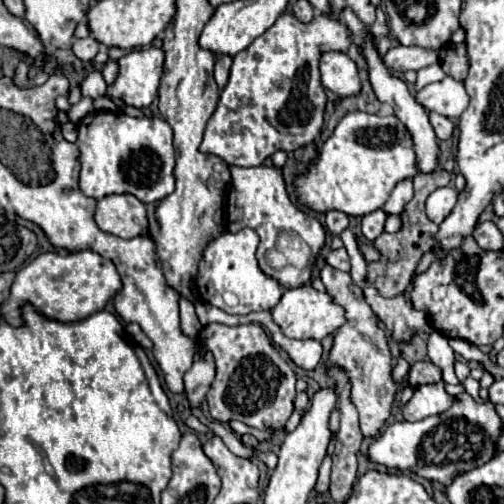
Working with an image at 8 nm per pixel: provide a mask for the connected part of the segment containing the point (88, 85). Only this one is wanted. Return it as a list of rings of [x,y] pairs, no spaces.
[[[91,71],[87,75],[87,79],[81,83],[83,97],[97,99],[97,97],[103,97],[105,91],[107,91],[107,83],[105,83],[105,79],[103,79],[103,75],[99,71]]]

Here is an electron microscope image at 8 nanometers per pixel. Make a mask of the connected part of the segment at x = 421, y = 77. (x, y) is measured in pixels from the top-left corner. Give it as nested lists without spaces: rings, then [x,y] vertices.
[[[436,63],[429,67],[425,67],[417,71],[417,80],[415,82],[415,88],[417,91],[421,90],[426,85],[440,81],[446,76],[441,65]]]

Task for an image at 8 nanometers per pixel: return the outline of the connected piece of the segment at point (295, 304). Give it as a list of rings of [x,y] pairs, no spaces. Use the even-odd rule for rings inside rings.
[[[301,285],[295,289],[287,289],[281,297],[281,301],[273,307],[273,321],[285,331],[285,335],[291,335],[293,339],[315,339],[321,341],[327,335],[333,335],[347,319],[343,307],[339,307],[331,295],[321,293],[313,289],[311,285]]]

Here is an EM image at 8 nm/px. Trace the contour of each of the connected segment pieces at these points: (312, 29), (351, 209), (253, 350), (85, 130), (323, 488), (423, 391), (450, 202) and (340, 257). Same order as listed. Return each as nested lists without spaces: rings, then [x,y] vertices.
[[[281,13],[273,27],[269,27],[261,37],[257,37],[245,51],[233,57],[231,75],[227,87],[221,91],[219,105],[207,123],[207,131],[201,143],[203,153],[221,157],[233,167],[257,167],[263,165],[267,157],[275,151],[295,151],[313,145],[321,135],[323,115],[327,105],[327,93],[321,85],[319,59],[327,51],[347,51],[351,39],[349,29],[343,21],[333,21],[319,13],[311,23],[301,23],[293,13]]]
[[[353,111],[339,121],[331,137],[309,161],[305,173],[295,177],[293,187],[299,203],[311,211],[343,211],[363,217],[381,209],[397,181],[411,179],[417,171],[413,137],[397,117]]]
[[[209,323],[201,329],[199,343],[211,353],[215,363],[215,379],[207,391],[211,417],[221,423],[237,419],[255,429],[283,429],[295,409],[295,373],[275,349],[263,327],[259,323],[235,327]]]
[[[95,111],[79,121],[77,131],[77,147],[81,151],[79,185],[83,195],[103,199],[107,195],[131,193],[143,203],[153,203],[175,191],[175,147],[171,127],[165,119],[137,119],[125,113]]]
[[[325,457],[325,461],[319,467],[319,479],[317,479],[317,485],[315,485],[315,491],[319,495],[329,491],[329,471],[331,471],[331,457]]]
[[[429,383],[415,387],[413,399],[403,407],[405,421],[421,421],[429,415],[441,415],[453,405],[453,397],[445,391],[445,383]]]
[[[439,187],[435,189],[429,199],[427,199],[427,217],[433,221],[433,223],[441,223],[455,207],[457,203],[457,197],[459,193],[451,187]]]
[[[341,247],[341,249],[335,249],[327,255],[327,263],[339,271],[349,271],[351,269],[351,261],[349,261],[349,255],[347,255],[347,249]]]

